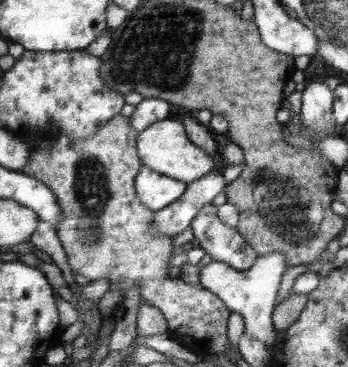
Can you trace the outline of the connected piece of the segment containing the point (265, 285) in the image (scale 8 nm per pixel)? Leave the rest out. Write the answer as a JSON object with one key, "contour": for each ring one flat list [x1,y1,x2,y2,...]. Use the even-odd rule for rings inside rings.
{"contour":[[270,252,265,256,256,257,255,263,248,270,242,272,235,271,229,265,216,260,200,268,200,286,220,297,229,312,235,312,241,316,244,322,242,334,262,343,279,335,279,333,274,333,271,315,279,282,285,272,283,257,278,252]]}

